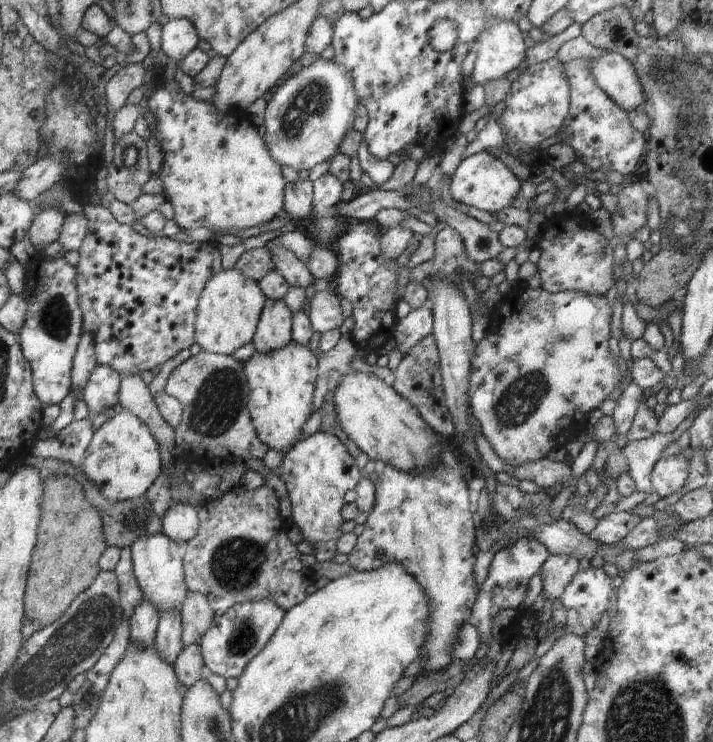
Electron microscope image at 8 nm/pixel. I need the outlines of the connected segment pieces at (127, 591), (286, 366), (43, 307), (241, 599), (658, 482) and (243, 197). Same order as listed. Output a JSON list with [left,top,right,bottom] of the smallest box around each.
[[114,547,143,622],[243,340,317,455],[18,255,82,404],[183,483,316,616],[651,455,689,498],[144,74,285,235]]

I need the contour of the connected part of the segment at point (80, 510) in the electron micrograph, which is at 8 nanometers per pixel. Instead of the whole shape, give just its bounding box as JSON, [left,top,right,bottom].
[23,475,108,629]

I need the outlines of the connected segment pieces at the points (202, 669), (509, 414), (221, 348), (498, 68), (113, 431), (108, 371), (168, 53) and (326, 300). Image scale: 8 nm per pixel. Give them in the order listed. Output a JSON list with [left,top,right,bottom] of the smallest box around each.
[[172,644,206,689],[468,287,624,467],[195,268,266,355],[472,21,526,85],[83,409,160,501],[83,367,121,417],[161,19,199,62],[309,288,345,334]]

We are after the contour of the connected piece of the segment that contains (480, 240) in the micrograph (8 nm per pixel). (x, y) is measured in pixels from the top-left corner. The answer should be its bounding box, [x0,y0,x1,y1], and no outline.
[432,200,506,263]

